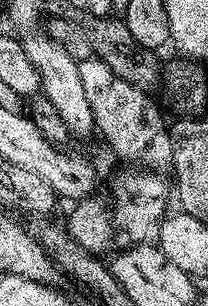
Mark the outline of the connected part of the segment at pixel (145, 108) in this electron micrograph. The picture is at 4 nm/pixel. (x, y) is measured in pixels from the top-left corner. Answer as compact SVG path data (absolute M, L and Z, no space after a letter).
M90 58L80 61L77 69L79 78L83 82L83 91L87 94L87 102L91 102L94 129L109 143L109 148L121 160L126 160L126 165L140 166L145 170L165 170L170 167L173 158L173 144L169 140L167 120L161 117L159 109L153 105L153 96L148 92L131 86L131 82L123 82L111 66L107 66L100 58Z

